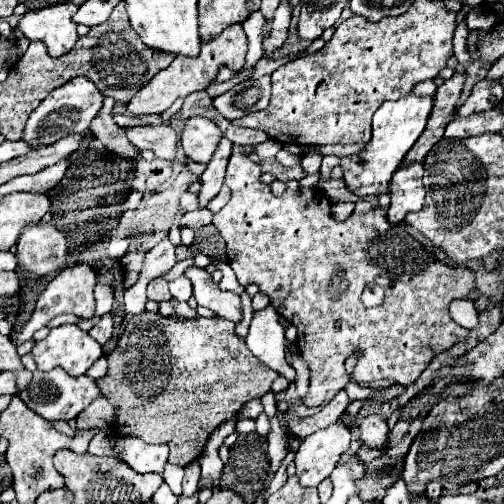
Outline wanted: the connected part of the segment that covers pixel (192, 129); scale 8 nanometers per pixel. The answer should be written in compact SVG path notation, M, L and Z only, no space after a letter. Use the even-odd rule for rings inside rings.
M190 118L186 120L186 128L182 132L182 148L188 158L194 162L210 162L216 146L222 138L222 130L208 118Z

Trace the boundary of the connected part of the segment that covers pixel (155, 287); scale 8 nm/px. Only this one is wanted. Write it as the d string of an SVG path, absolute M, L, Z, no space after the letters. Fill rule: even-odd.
M158 278L158 280L152 280L148 284L148 298L154 300L154 302L164 302L164 300L170 300L170 292L168 292L168 282L164 278Z

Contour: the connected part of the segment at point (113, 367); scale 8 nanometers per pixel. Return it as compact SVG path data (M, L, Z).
M144 312L134 316L118 340L116 350L108 356L108 372L96 380L100 392L116 408L116 420L110 424L112 434L126 438L138 436L148 444L166 444L170 448L170 464L188 466L198 460L210 434L226 420L232 420L248 400L262 398L278 372L262 364L248 350L246 342L234 332L234 324L224 318L176 320L162 314Z

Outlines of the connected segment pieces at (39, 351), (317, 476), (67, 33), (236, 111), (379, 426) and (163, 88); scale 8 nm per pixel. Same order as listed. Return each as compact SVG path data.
M64 324L36 342L30 354L42 372L60 366L70 376L82 376L102 356L102 346L76 324Z
M342 422L304 438L294 460L302 486L318 486L326 476L330 476L332 468L348 448L350 426L344 426Z
M56 4L38 12L28 12L20 18L18 28L28 40L44 42L52 58L60 58L68 54L80 38L72 22L76 10L78 6L74 4Z
M270 76L238 84L236 88L212 98L214 108L228 120L264 110L270 102Z
M368 414L364 418L354 420L354 424L360 430L360 438L366 446L370 448L384 448L386 434L388 434L388 424L380 414Z
M240 24L230 26L228 30L224 30L220 34L220 38L216 36L210 42L202 42L202 50L198 54L198 58L186 58L186 56L176 56L174 62L166 68L160 70L142 90L138 90L138 94L126 104L126 110L132 116L144 116L144 114L162 114L166 112L178 98L186 98L192 92L198 90L206 90L214 80L216 74L222 66L238 72L242 70L244 62L246 62L246 50L248 50L248 38L242 30Z

